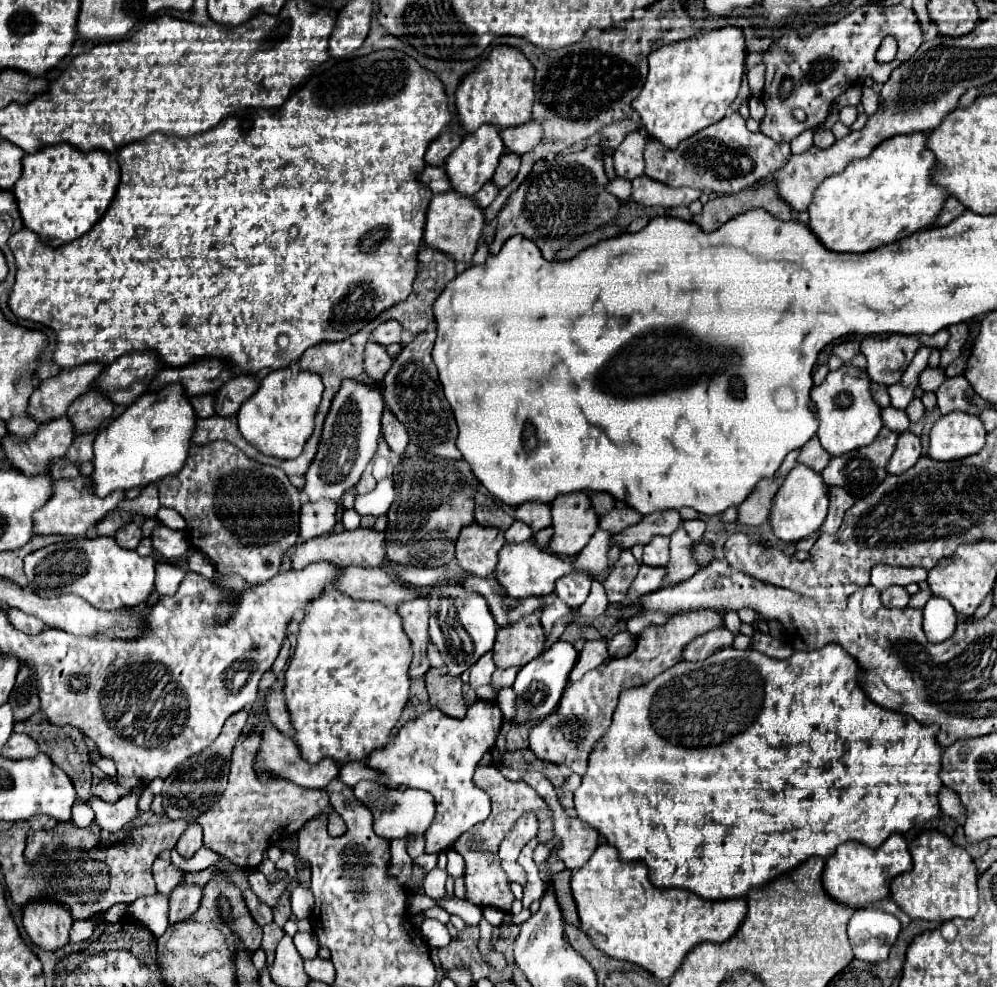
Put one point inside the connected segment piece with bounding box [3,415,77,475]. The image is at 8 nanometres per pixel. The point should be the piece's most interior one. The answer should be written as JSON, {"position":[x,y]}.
{"position":[52,440]}

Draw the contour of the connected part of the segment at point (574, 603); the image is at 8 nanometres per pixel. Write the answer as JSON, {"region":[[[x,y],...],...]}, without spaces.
{"region":[[[575,571],[575,573],[561,577],[555,583],[555,597],[565,601],[569,607],[577,609],[587,599],[589,589],[591,589],[591,575]]]}

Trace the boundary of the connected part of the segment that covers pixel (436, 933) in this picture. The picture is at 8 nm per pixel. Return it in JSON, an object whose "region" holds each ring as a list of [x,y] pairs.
{"region":[[[425,919],[425,921],[421,923],[419,931],[421,931],[423,939],[427,941],[427,945],[429,945],[429,947],[433,947],[433,949],[447,947],[447,945],[449,945],[449,941],[451,941],[447,927],[445,927],[443,923],[439,923],[437,919]]]}

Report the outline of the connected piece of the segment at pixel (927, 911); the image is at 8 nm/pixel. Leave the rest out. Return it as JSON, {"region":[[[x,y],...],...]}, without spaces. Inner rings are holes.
{"region":[[[931,831],[919,835],[909,845],[913,857],[913,869],[891,881],[889,897],[893,903],[905,911],[911,919],[923,921],[951,921],[955,917],[969,919],[979,911],[977,905],[977,869],[973,859],[965,853],[963,847],[951,843],[943,833]]]}

